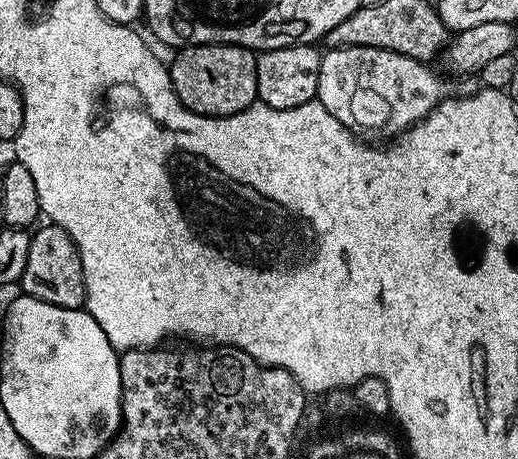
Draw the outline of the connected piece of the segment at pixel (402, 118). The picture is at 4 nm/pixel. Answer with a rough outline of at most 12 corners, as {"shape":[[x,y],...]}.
{"shape":[[330,48],[316,99],[351,125],[405,132],[448,96],[421,61]]}

